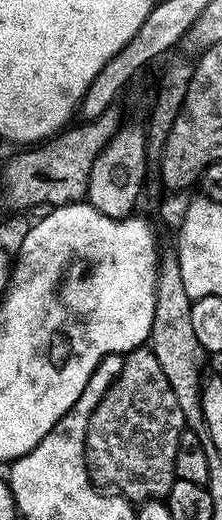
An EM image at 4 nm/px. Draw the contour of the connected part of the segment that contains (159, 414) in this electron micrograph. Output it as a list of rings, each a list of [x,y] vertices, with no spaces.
[[[150,347],[135,348],[123,356],[121,374],[109,386],[105,398],[93,410],[87,427],[87,471],[96,485],[106,486],[122,494],[132,502],[163,500],[177,479],[175,459],[177,442],[185,430],[182,410],[177,404],[176,395],[169,386],[168,378]]]

